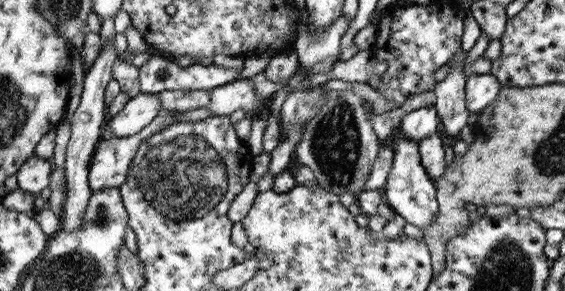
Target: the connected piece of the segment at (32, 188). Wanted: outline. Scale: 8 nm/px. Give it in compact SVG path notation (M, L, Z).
M31 156L17 171L18 187L27 193L39 196L49 185L53 163L50 159Z

